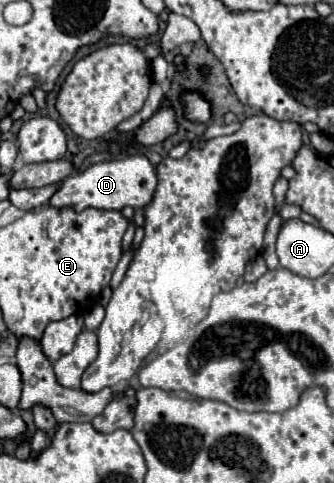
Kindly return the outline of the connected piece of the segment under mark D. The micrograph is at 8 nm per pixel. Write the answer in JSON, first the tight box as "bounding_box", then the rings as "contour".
{"bounding_box":[51,154,159,210],"contour":[[[131,154],[119,160],[107,160],[89,166],[81,174],[75,172],[61,182],[61,188],[53,194],[51,206],[73,206],[75,210],[85,208],[99,208],[99,210],[123,210],[125,206],[131,208],[145,208],[155,194],[155,184],[159,178],[155,176],[155,166],[143,154]]]}

